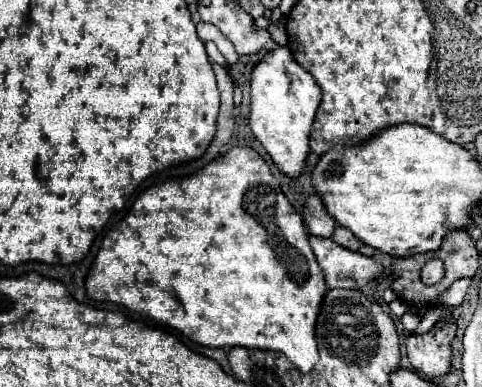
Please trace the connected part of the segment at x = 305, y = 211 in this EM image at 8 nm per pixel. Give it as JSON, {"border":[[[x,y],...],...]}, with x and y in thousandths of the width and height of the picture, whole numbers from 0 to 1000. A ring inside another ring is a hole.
{"border":[[[643,501],[635,512],[635,527],[627,537],[627,568],[635,584],[635,599],[647,610],[668,610],[668,615],[685,615],[697,574],[680,558],[680,548],[672,543],[668,517],[656,501]]]}

